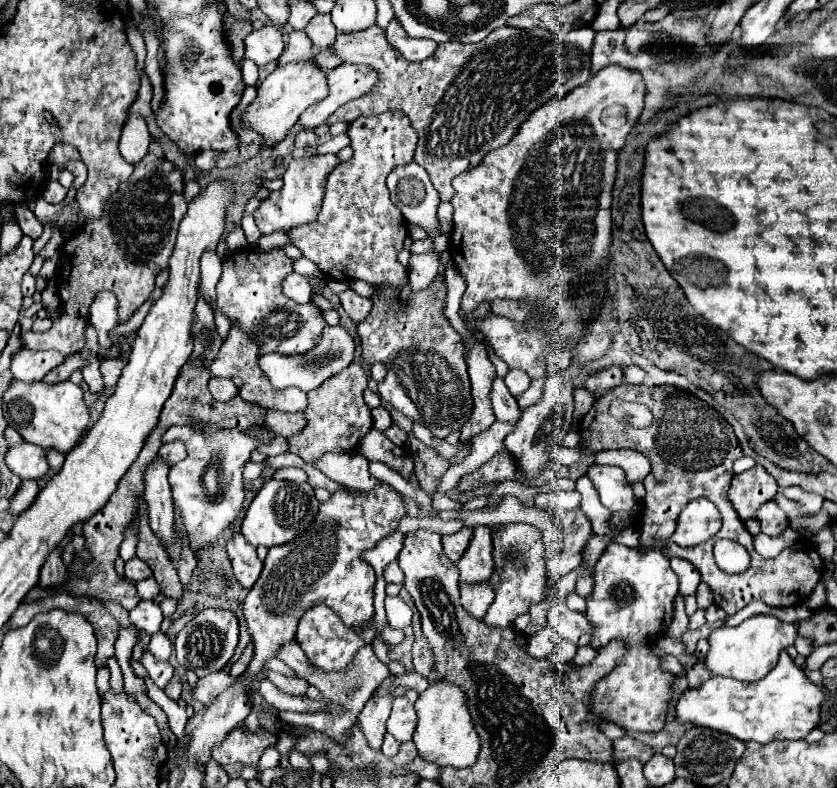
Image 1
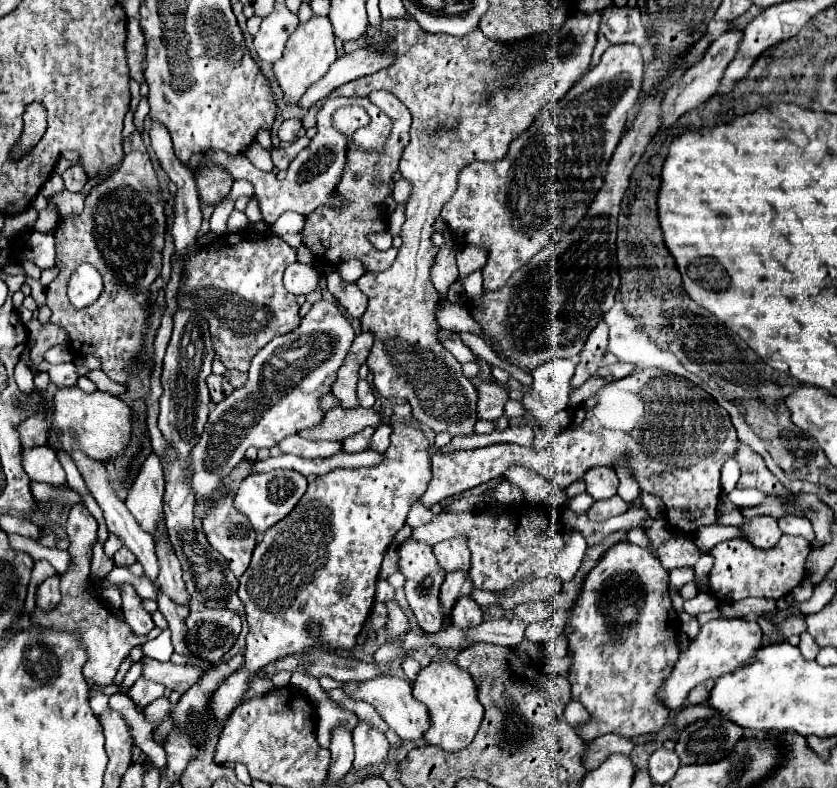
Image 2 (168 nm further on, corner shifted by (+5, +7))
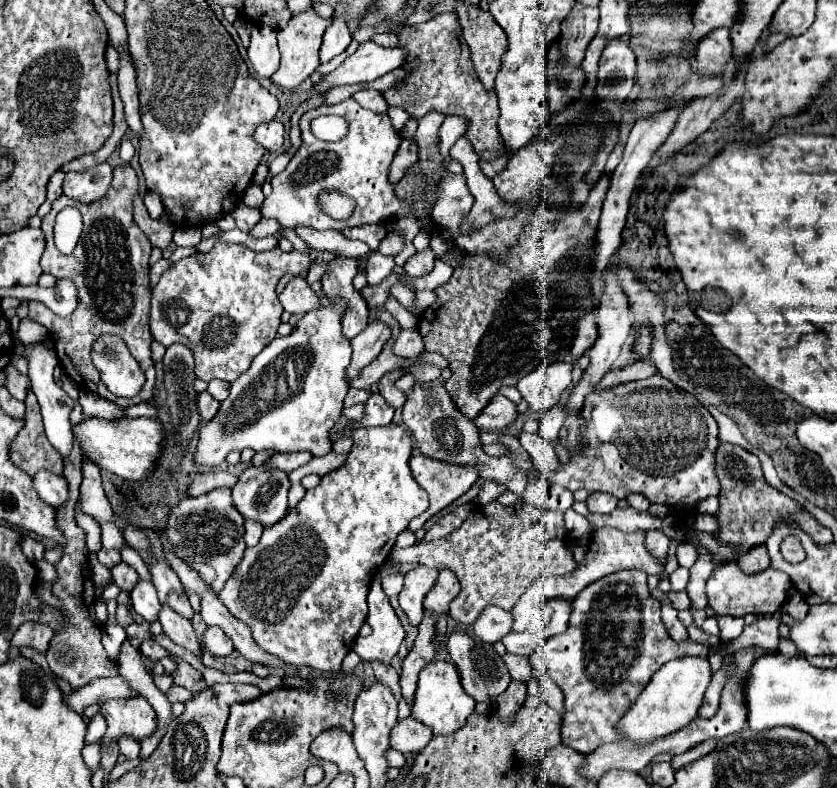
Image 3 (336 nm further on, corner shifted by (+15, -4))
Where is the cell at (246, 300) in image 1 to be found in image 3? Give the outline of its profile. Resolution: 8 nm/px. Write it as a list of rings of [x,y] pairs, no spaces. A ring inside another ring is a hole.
[[[218,241],[212,251],[190,255],[172,267],[168,267],[158,285],[152,289],[152,313],[150,313],[150,333],[154,341],[170,347],[174,343],[186,345],[196,361],[194,373],[202,381],[224,379],[234,381],[252,365],[254,357],[276,337],[276,329],[280,325],[282,305],[276,295],[276,285],[286,273],[308,273],[312,263],[330,263],[336,253],[330,251],[290,251],[284,253],[280,247],[274,247],[264,253],[256,253],[246,245],[230,245]]]

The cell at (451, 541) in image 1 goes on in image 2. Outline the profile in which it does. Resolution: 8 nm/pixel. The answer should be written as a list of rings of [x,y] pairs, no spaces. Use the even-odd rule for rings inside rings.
[[[456,536],[456,538],[450,538],[446,542],[434,544],[432,550],[434,550],[440,566],[446,572],[470,568],[470,550],[468,550],[466,536]]]

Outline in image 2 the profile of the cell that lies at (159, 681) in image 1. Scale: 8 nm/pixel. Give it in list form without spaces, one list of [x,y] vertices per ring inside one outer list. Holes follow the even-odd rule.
[[[138,678],[134,682],[134,686],[130,688],[130,698],[134,704],[146,708],[150,702],[154,702],[156,698],[160,698],[164,694],[164,686],[154,682],[154,680],[146,680],[146,678]]]

